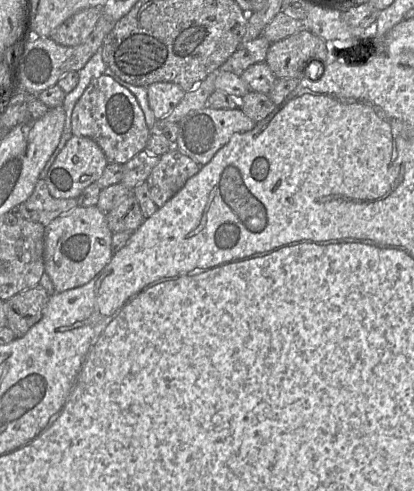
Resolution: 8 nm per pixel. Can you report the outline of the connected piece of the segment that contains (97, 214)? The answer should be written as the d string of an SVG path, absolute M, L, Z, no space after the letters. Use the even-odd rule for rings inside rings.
M78 206L45 227L44 270L56 293L85 285L100 273L112 256L112 232L106 213L97 206Z

